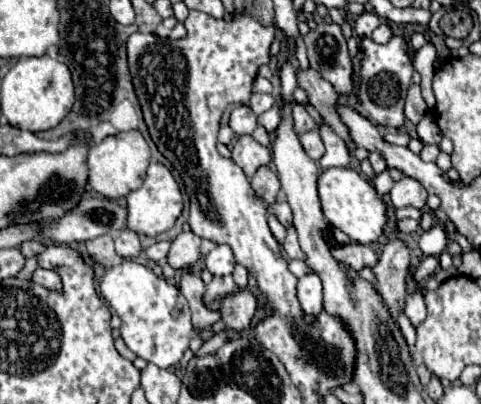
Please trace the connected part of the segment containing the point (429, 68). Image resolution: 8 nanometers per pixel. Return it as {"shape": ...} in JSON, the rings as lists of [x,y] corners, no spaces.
{"shape":[[[426,43],[422,49],[414,53],[414,69],[422,75],[422,97],[428,105],[428,109],[434,109],[436,99],[432,93],[432,75],[434,75],[434,61],[436,61],[436,49],[432,43]]]}

